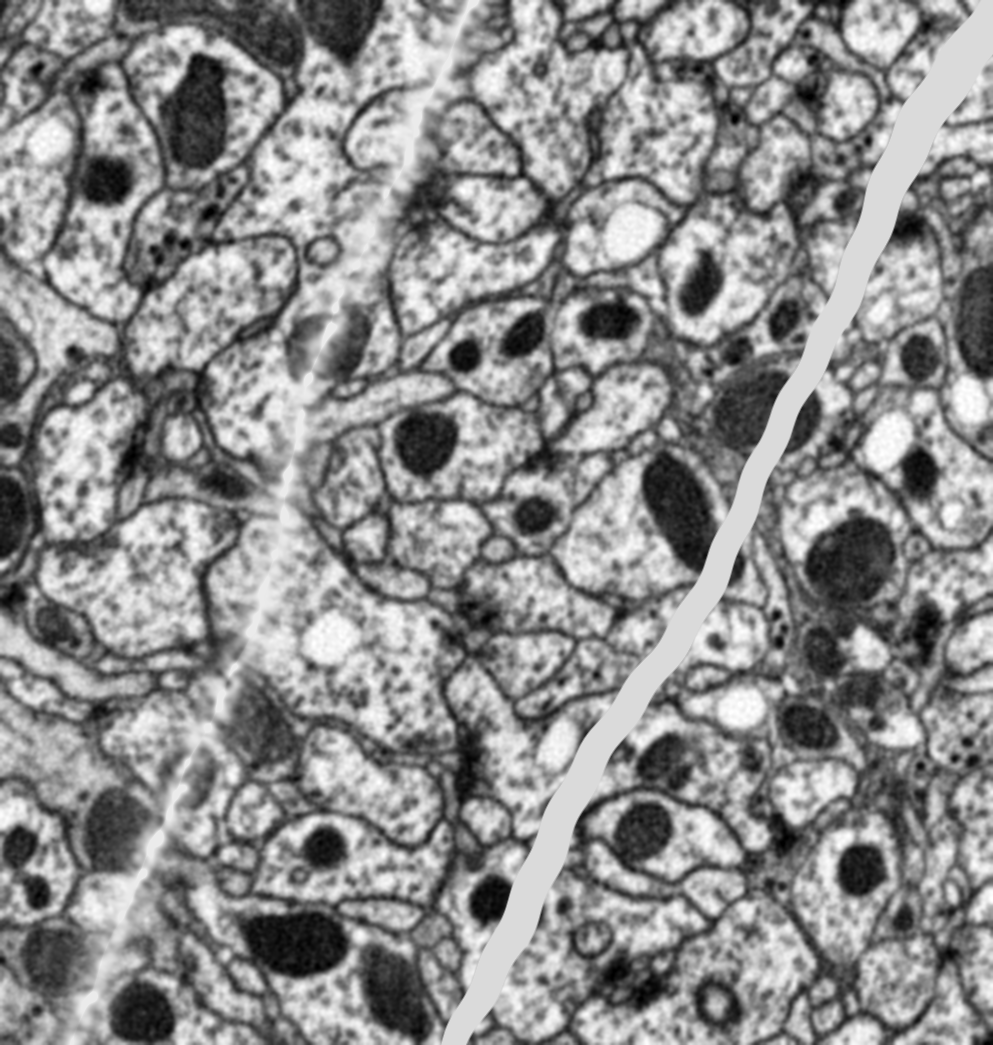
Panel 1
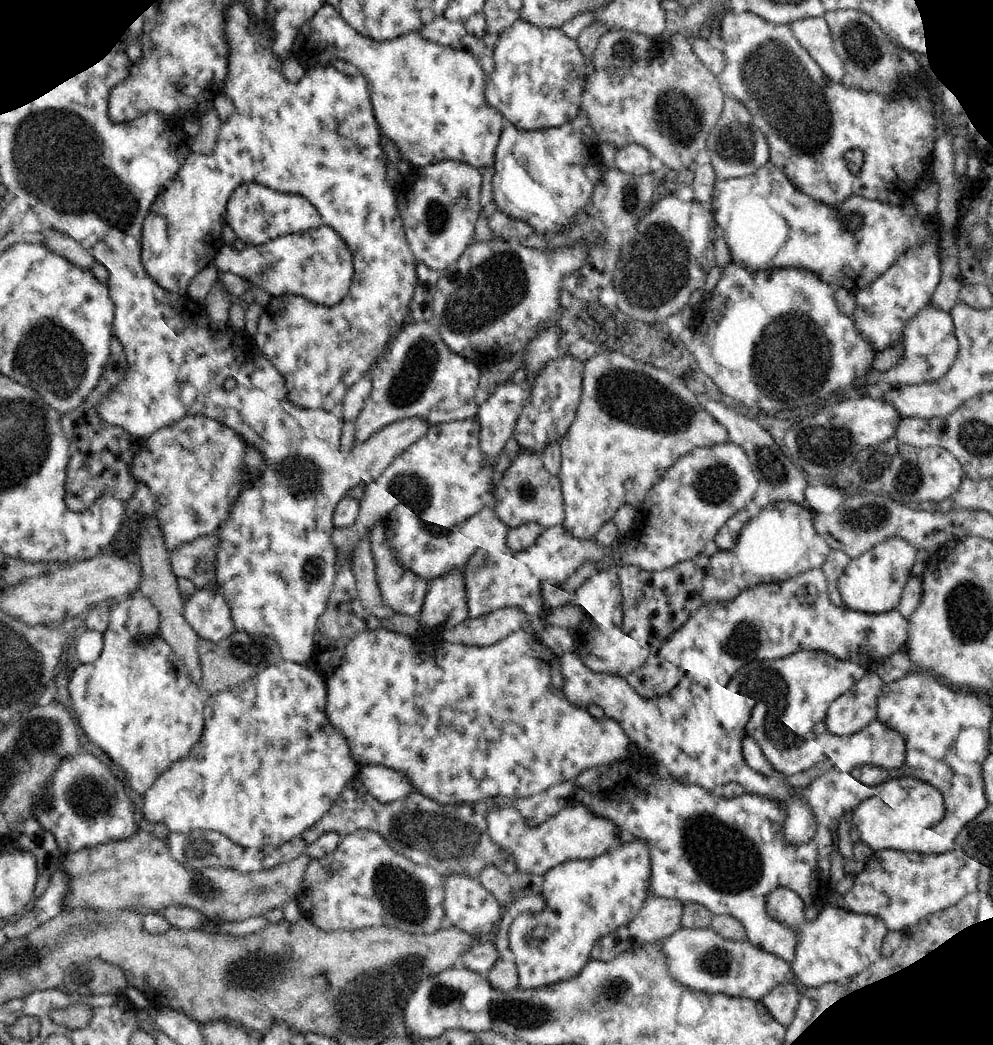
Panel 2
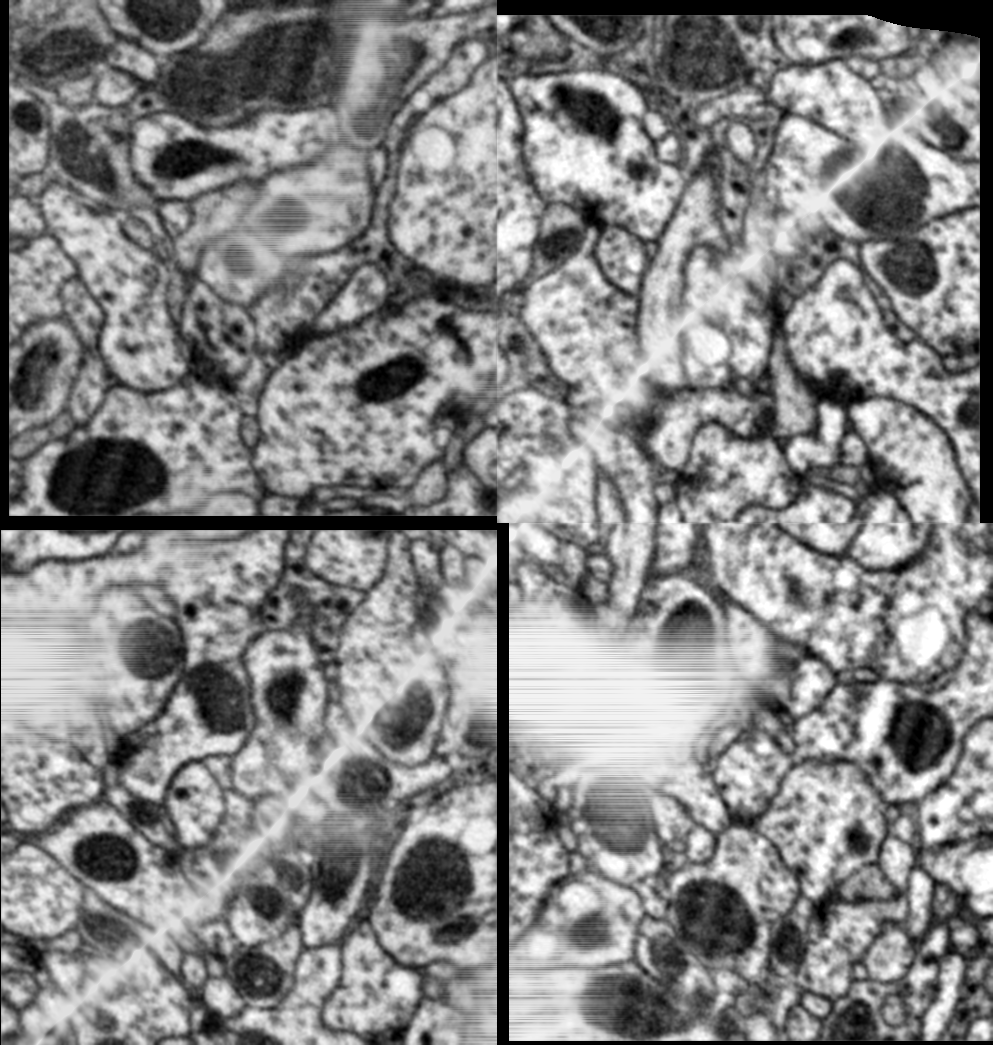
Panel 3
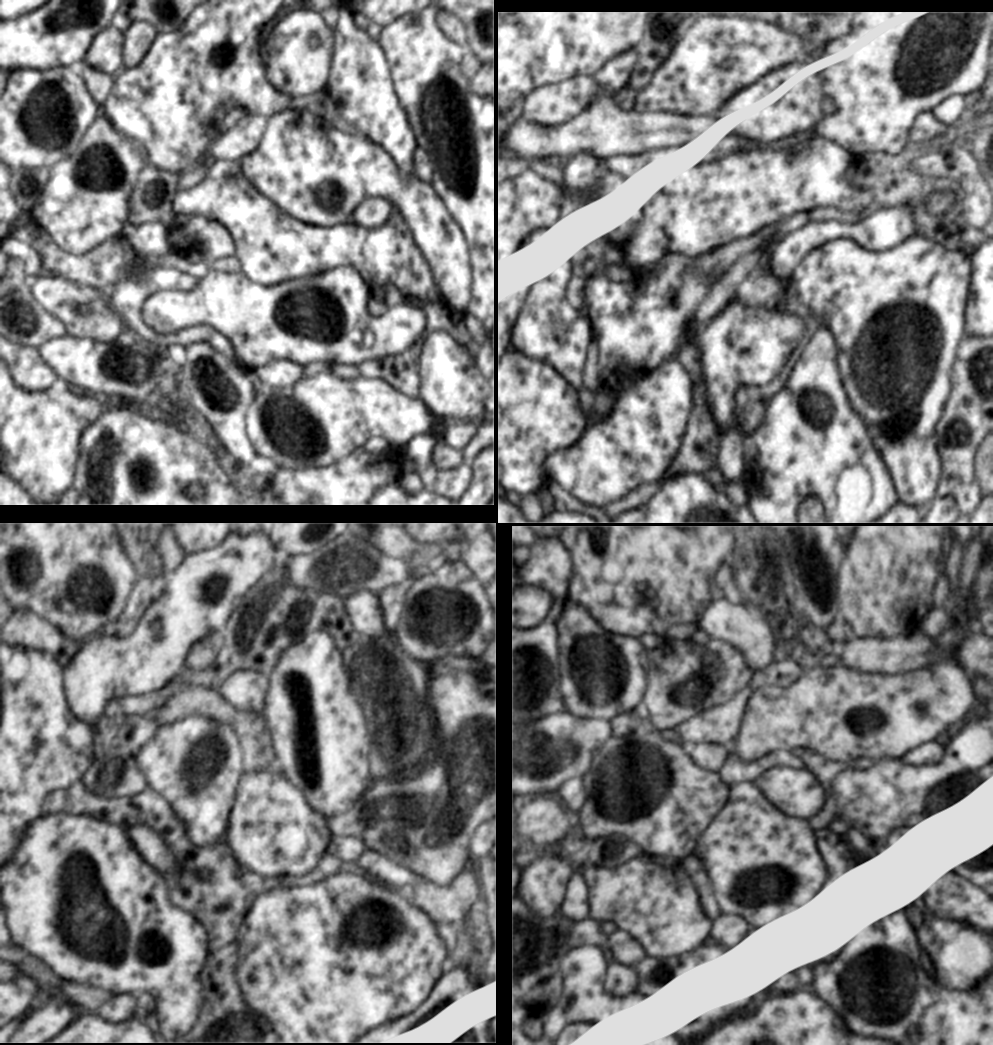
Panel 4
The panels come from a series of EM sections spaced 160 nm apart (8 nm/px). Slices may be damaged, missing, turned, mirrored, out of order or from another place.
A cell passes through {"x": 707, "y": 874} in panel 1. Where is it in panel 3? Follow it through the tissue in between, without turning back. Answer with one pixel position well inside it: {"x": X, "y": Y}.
{"x": 86, "y": 735}

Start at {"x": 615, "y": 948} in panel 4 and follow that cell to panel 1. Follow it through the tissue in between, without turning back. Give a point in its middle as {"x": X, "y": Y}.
{"x": 845, "y": 101}

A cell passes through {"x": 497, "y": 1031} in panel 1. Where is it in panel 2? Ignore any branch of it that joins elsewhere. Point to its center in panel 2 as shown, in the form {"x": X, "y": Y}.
{"x": 782, "y": 1001}

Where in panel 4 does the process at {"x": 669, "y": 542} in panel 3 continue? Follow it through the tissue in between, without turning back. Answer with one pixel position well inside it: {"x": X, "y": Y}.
{"x": 551, "y": 105}

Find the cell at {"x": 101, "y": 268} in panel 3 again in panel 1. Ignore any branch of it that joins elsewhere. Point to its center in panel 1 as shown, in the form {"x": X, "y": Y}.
{"x": 323, "y": 856}

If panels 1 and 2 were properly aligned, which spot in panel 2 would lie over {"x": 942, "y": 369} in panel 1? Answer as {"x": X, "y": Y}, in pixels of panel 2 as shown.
{"x": 763, "y": 149}

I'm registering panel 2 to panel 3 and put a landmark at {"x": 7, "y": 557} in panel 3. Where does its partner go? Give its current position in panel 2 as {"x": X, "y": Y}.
{"x": 809, "y": 879}

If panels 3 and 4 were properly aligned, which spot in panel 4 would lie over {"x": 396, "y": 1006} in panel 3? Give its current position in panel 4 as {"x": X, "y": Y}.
{"x": 27, "y": 456}

